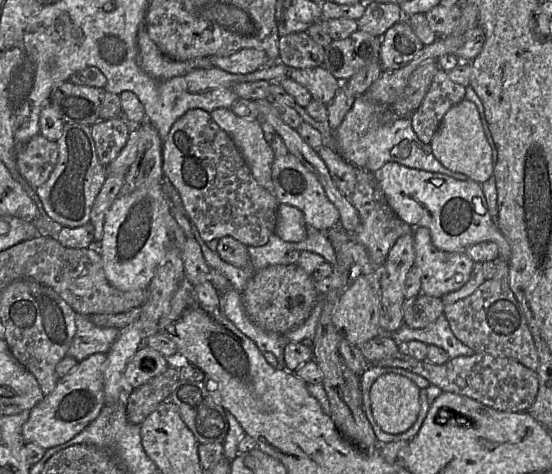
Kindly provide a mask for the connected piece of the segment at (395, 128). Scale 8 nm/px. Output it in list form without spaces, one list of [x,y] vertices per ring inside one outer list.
[[[366,94],[356,97],[351,109],[345,115],[339,127],[333,131],[328,122],[314,120],[305,110],[297,105],[292,107],[303,121],[318,130],[324,138],[324,146],[333,148],[341,157],[352,165],[374,173],[388,162],[398,163],[410,168],[441,173],[459,181],[469,180],[468,176],[445,168],[433,155],[430,144],[422,143],[416,136],[410,118],[396,119],[388,124],[372,127],[372,120],[378,111],[389,109],[372,102]]]

